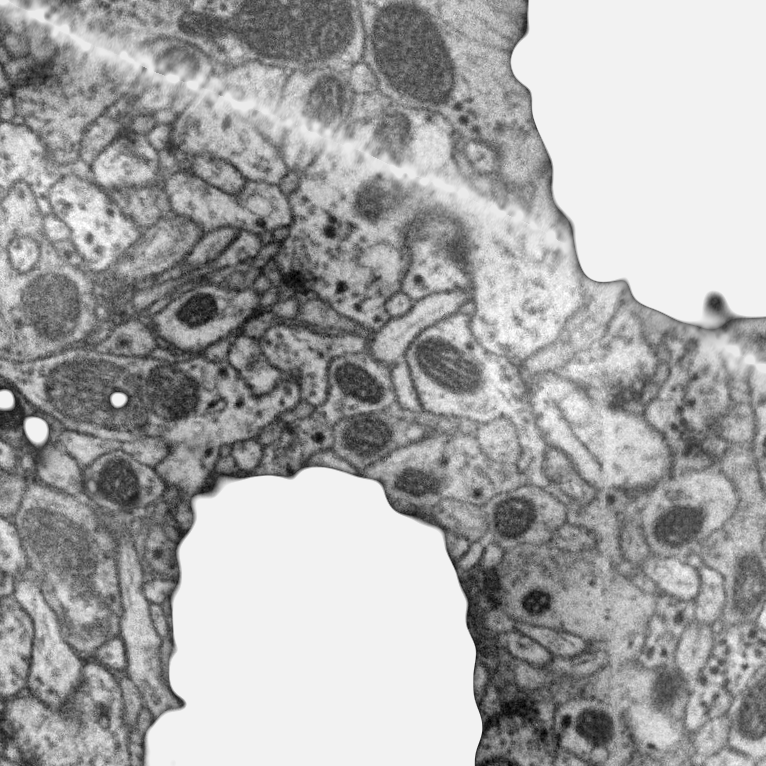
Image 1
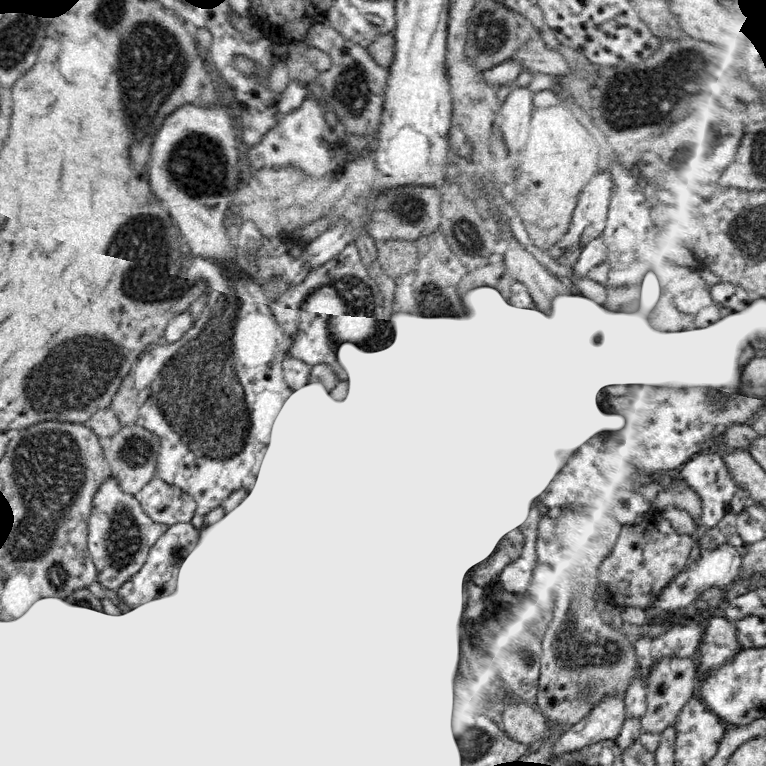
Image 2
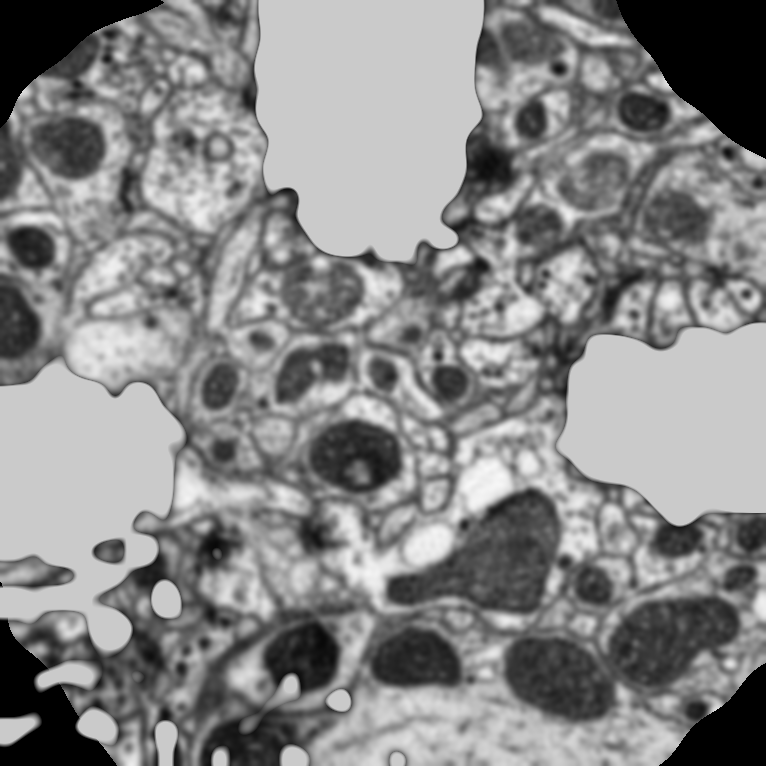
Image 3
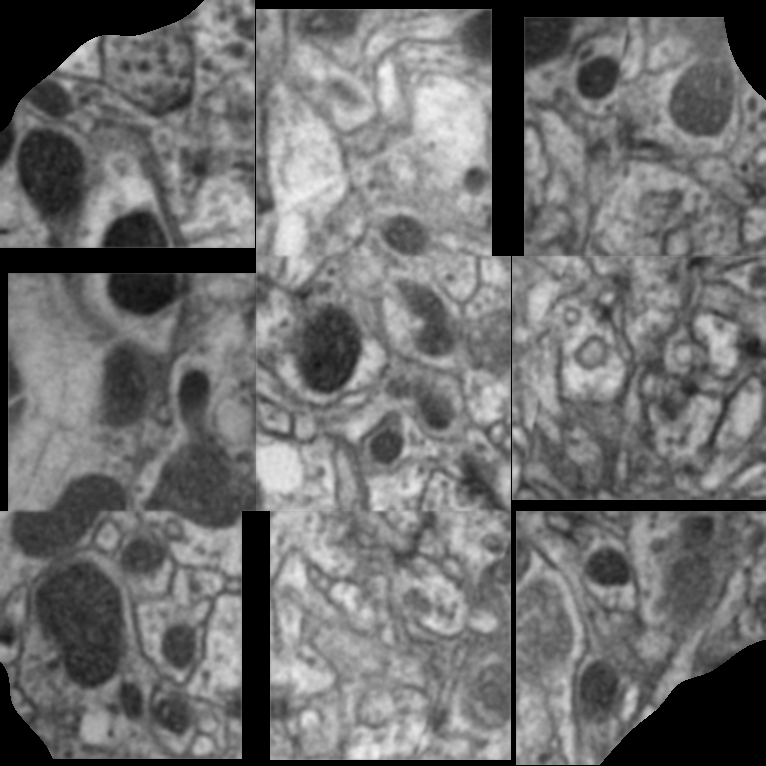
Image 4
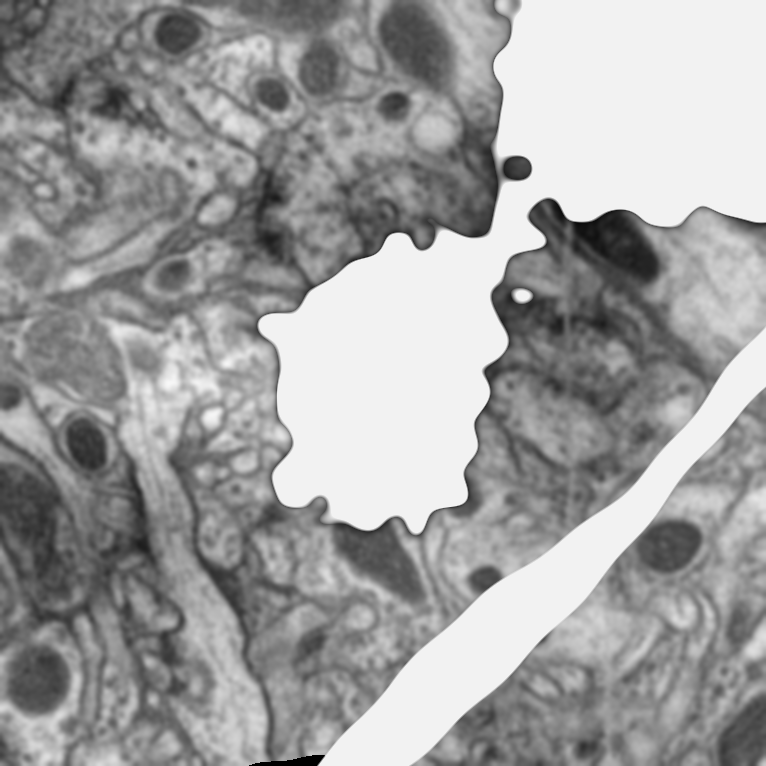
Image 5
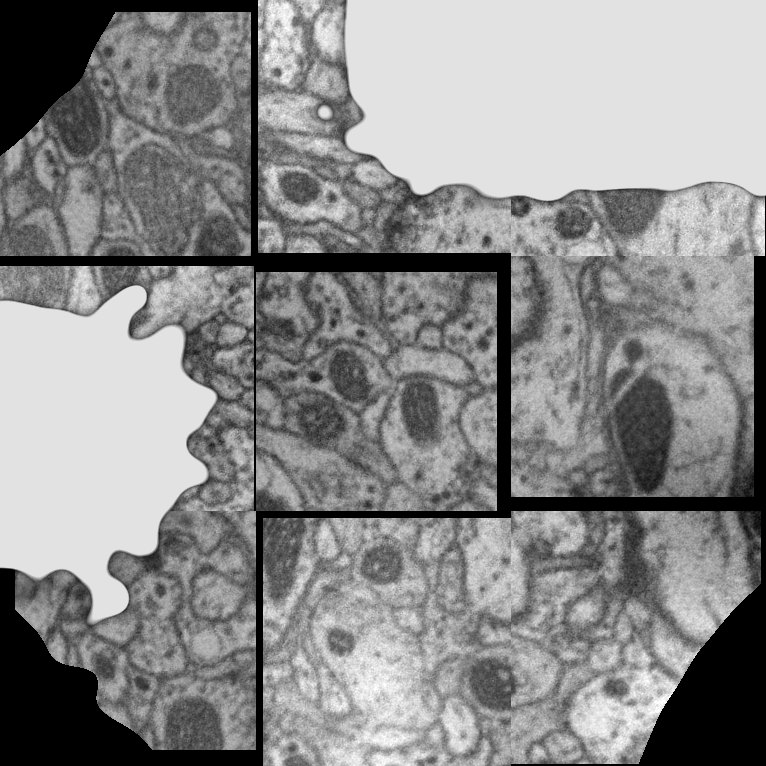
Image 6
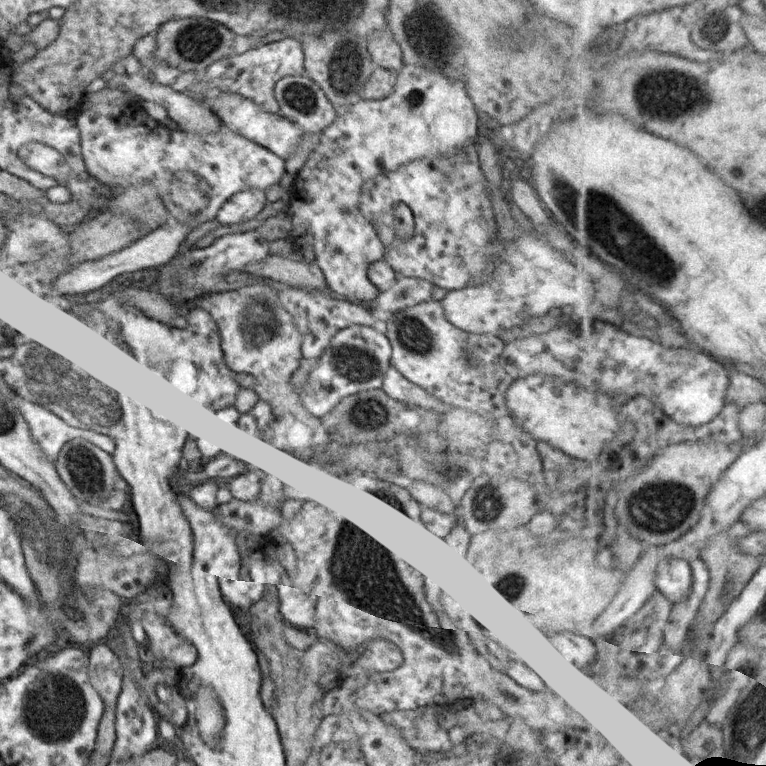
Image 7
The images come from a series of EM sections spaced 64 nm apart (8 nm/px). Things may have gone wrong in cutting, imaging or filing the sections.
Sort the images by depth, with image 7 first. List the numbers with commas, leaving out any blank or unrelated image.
7, 5, 6, 1, 4, 3, 2

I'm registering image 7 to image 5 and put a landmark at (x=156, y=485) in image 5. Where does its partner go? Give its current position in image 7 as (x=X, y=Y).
(x=155, y=509)

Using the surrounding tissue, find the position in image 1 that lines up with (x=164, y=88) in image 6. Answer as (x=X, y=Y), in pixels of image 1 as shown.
(x=27, y=317)

